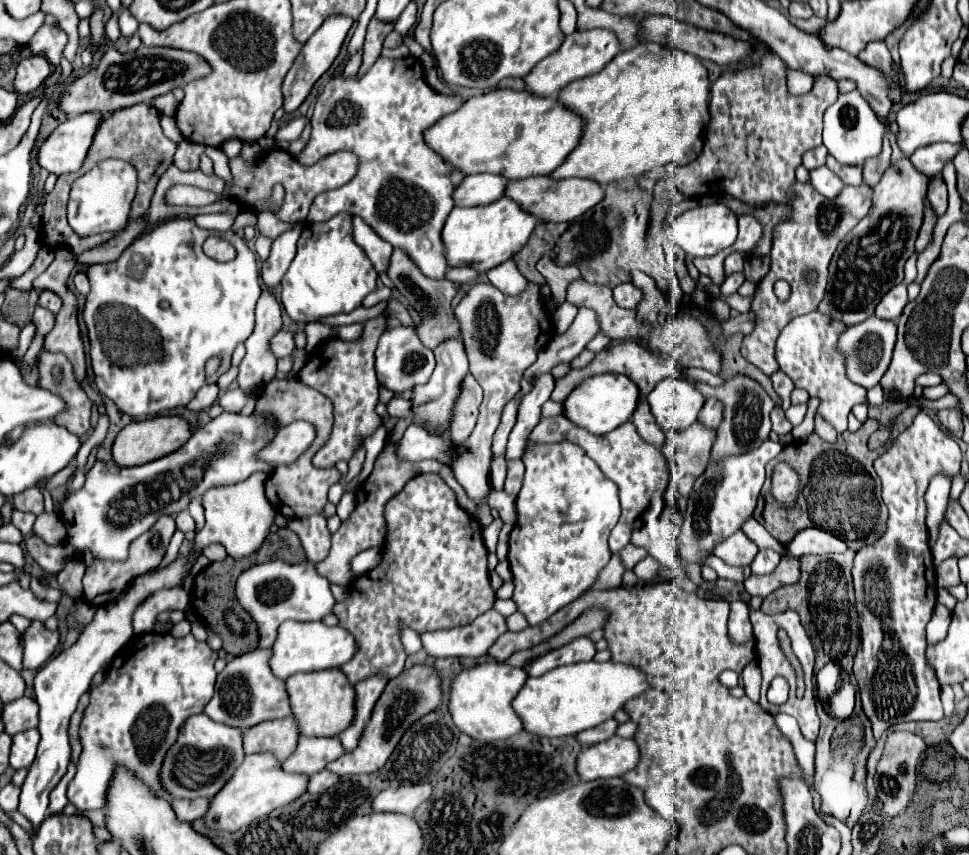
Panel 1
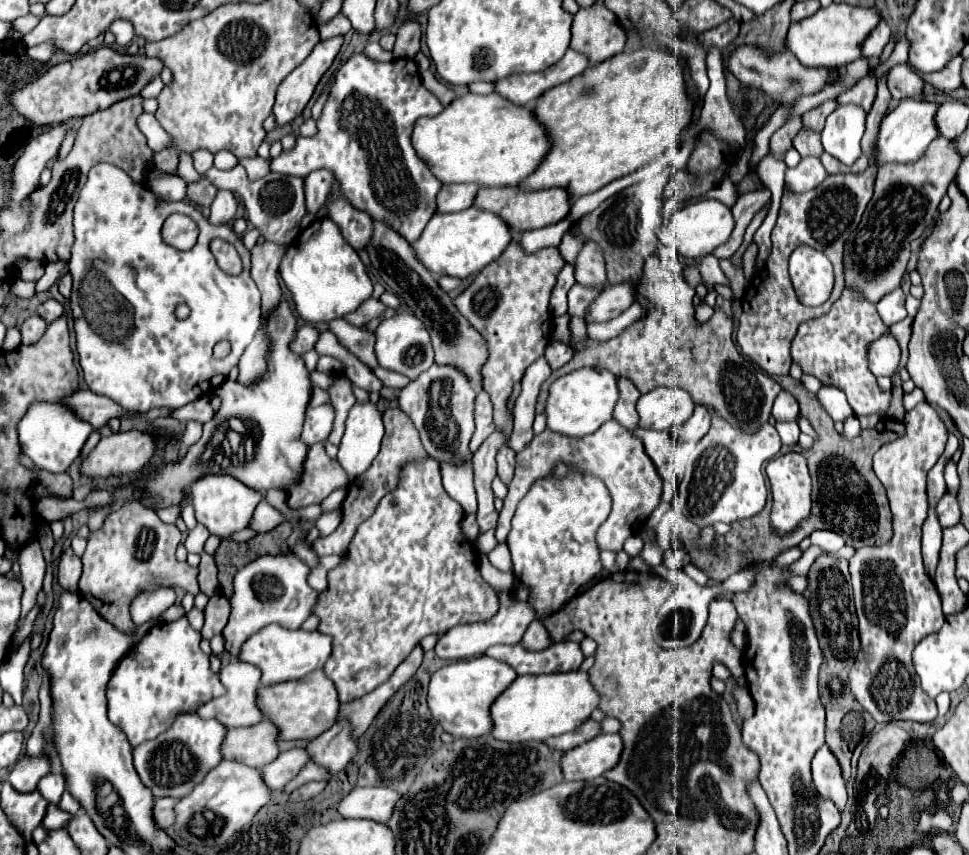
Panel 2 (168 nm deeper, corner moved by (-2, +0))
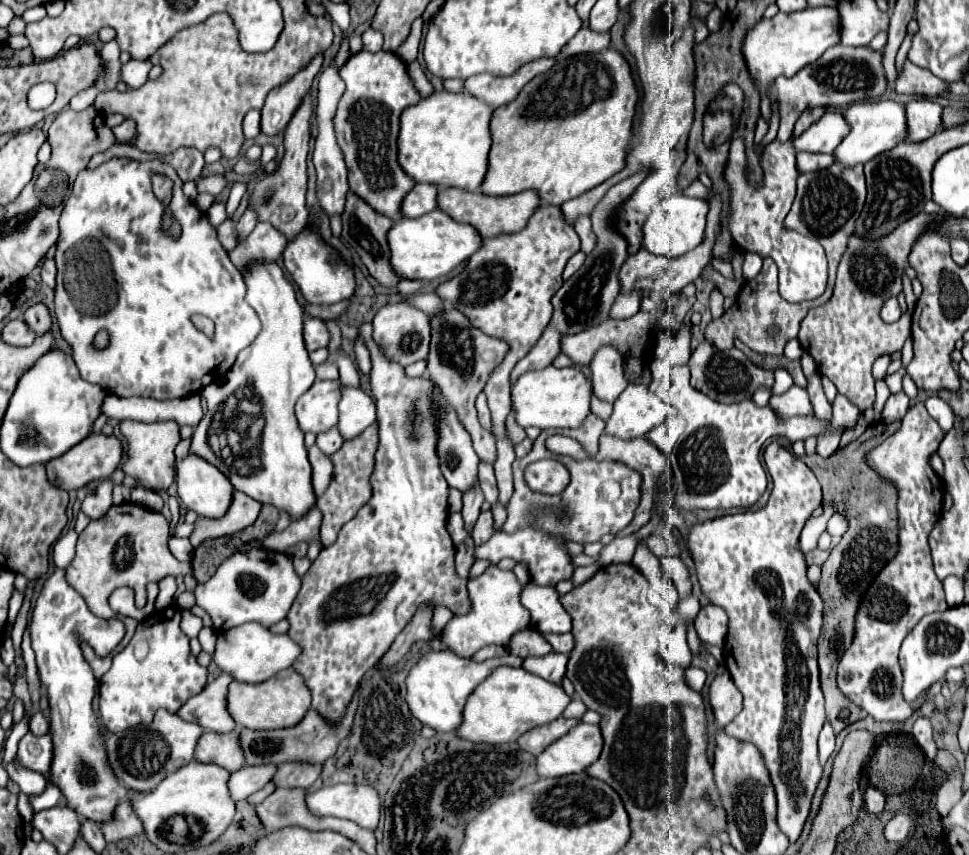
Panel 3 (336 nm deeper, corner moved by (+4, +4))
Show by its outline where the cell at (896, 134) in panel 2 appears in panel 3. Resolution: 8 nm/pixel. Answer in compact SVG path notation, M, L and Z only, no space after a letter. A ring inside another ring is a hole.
M891 100L855 102L849 108L845 108L841 114L845 116L845 122L849 124L849 134L833 150L833 158L837 164L841 164L845 168L865 164L867 160L873 160L877 154L887 152L889 148L893 148L901 140L905 140L907 124L905 124L905 106L903 104L891 102Z

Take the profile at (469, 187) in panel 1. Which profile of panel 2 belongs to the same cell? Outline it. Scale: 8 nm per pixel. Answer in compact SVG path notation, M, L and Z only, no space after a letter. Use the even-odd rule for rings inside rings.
M443 184L437 196L437 212L459 212L475 204L479 184Z

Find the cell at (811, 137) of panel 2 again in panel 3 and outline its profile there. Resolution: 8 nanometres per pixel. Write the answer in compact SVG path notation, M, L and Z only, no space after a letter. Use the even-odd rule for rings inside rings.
M817 106L817 108L807 108L801 116L799 116L799 120L797 120L797 124L795 124L795 132L793 132L793 136L799 136L801 132L805 132L813 122L817 122L819 120L819 116L821 114L825 114L825 106Z

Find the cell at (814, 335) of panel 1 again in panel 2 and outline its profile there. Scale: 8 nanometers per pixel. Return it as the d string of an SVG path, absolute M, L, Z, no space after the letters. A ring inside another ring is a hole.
M845 290L827 314L799 326L791 342L791 358L801 366L803 374L815 376L823 386L842 390L857 417L875 413L885 416L891 394L879 392L876 377L867 368L867 346L885 332L889 332L889 328L879 318L875 304L867 302L861 294Z

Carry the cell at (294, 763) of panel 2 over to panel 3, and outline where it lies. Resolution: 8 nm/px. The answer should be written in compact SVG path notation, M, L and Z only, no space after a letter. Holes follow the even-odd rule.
M245 766L231 774L229 778L229 794L233 800L245 800L249 794L261 790L271 776L275 774L275 766Z

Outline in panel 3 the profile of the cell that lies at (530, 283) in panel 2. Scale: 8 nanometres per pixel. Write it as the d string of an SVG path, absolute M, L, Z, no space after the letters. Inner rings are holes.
M541 204L531 214L527 226L517 234L501 234L495 238L483 240L481 248L469 258L463 272L453 276L451 280L439 284L437 296L447 300L455 310L465 314L469 322L483 330L489 336L501 338L509 344L509 354L491 374L485 396L489 402L489 410L493 414L493 434L497 438L497 460L493 464L497 486L499 486L499 502L507 506L513 494L513 472L511 464L515 460L513 444L505 438L505 418L509 414L509 376L513 366L527 356L527 352L537 344L541 332L549 324L553 306L551 298L563 284L563 268L567 260L581 248L579 236L561 212L561 208L551 204Z

